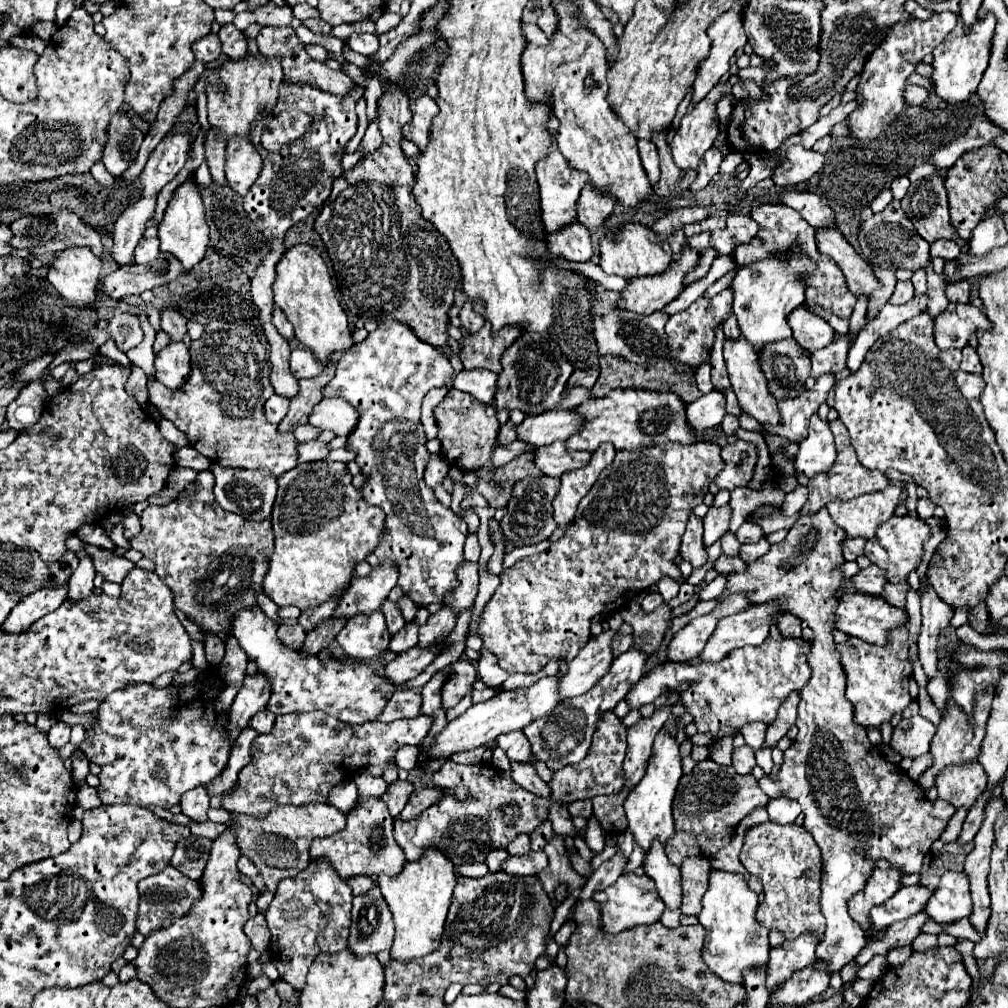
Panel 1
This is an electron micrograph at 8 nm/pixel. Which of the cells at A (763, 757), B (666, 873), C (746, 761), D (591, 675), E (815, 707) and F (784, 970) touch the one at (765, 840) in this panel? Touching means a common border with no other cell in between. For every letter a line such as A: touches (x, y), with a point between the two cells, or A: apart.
A: apart
B: apart
C: apart
D: apart
E: touches (820, 879)
F: touches (804, 934)

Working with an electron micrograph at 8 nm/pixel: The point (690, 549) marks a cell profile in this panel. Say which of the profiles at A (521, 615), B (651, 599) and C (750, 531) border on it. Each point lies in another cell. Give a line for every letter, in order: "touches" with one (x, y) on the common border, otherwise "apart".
A: touches (683, 533)
B: apart
C: apart

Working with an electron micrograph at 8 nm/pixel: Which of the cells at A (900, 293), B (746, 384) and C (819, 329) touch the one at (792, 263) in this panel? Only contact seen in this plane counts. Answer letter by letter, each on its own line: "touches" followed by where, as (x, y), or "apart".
A: apart
B: touches (749, 344)
C: touches (789, 323)

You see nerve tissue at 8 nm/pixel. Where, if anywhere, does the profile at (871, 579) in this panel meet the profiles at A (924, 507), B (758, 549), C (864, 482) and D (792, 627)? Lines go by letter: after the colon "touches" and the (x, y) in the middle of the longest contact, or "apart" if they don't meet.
A: apart
B: apart
C: apart
D: apart

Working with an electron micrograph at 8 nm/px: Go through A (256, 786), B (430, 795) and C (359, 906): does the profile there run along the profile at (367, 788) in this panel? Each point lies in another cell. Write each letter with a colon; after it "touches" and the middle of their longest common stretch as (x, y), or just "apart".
A: touches (357, 771)
B: apart
C: apart

